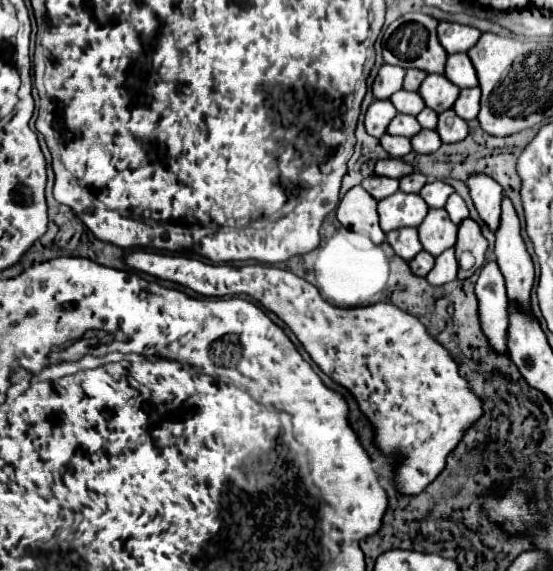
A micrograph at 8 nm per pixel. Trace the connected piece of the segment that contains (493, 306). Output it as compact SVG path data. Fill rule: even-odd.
M486 262L480 270L476 282L476 298L478 298L478 316L480 330L484 332L492 350L500 354L508 354L506 350L506 334L508 334L508 296L504 288L504 276L496 262Z

